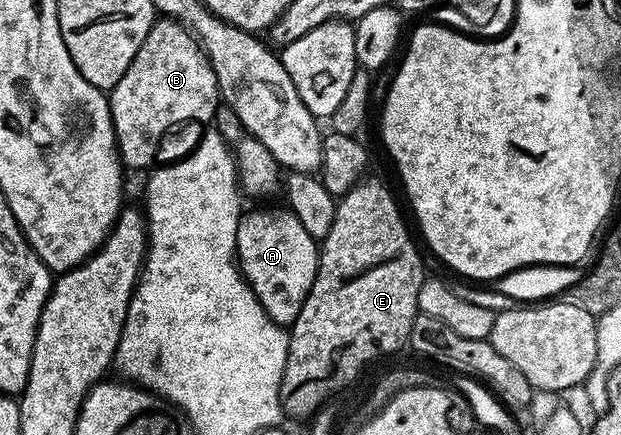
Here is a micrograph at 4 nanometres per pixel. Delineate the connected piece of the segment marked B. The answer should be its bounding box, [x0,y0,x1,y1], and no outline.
[108,17,221,171]

